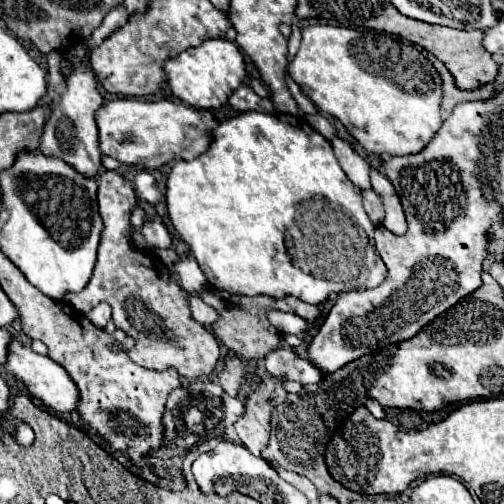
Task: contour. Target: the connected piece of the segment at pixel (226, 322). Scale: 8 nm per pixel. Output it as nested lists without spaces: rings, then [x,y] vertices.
[[[210,288],[204,294],[200,294],[200,298],[220,312],[220,318],[212,324],[214,334],[224,342],[226,348],[230,348],[236,356],[240,356],[244,360],[264,358],[266,354],[270,354],[280,344],[278,330],[266,318],[266,310],[268,308],[278,308],[278,310],[284,310],[284,312],[294,312],[294,314],[300,314],[304,320],[312,320],[312,318],[318,316],[318,308],[316,306],[306,304],[300,298],[294,298],[294,296],[286,296],[286,298],[254,296],[254,298],[248,298],[248,296],[236,296],[236,294],[224,292],[224,290]]]

